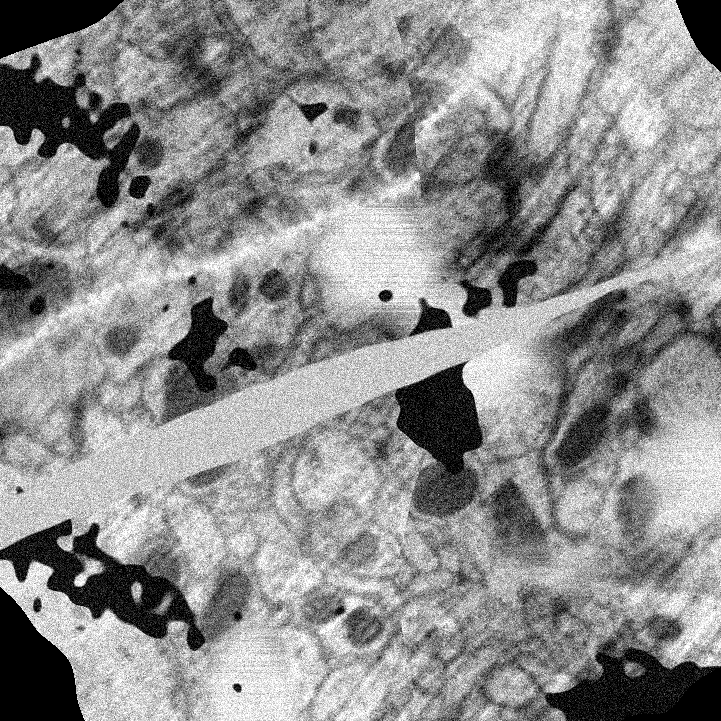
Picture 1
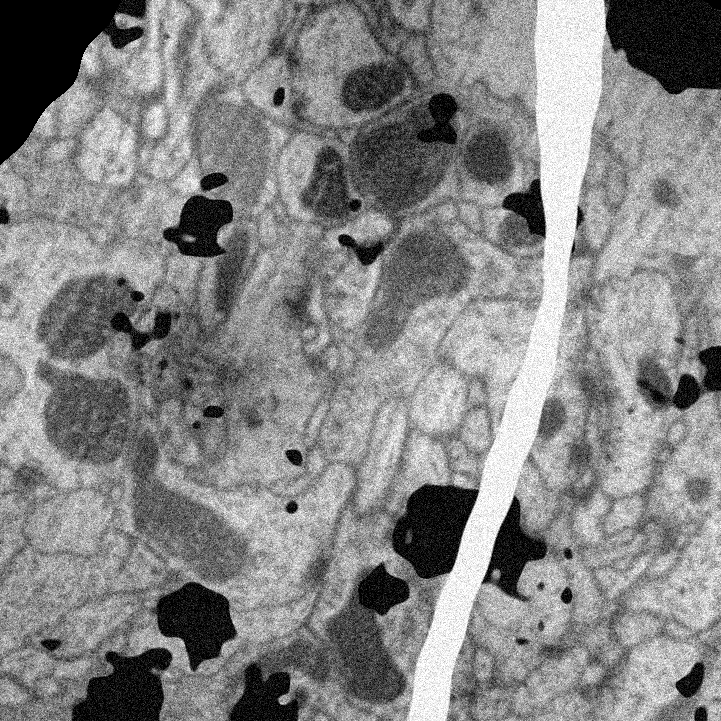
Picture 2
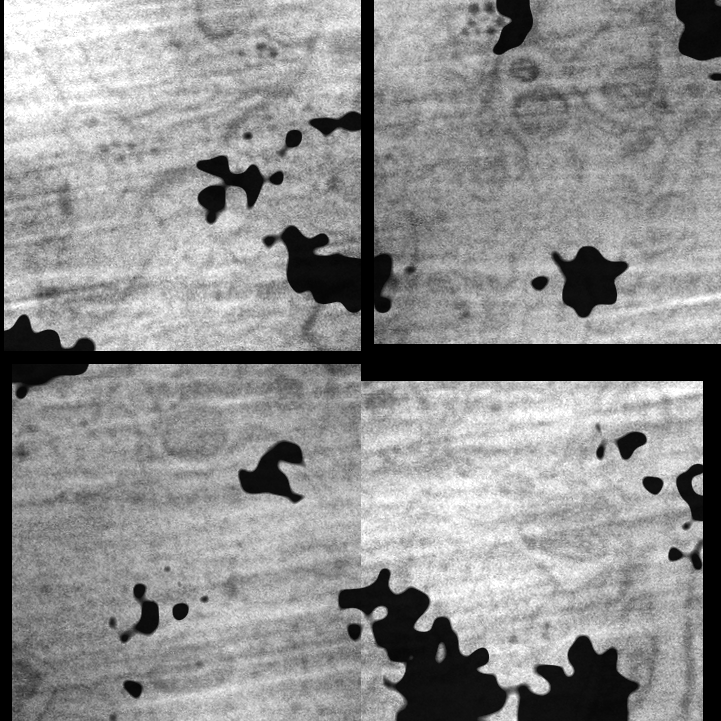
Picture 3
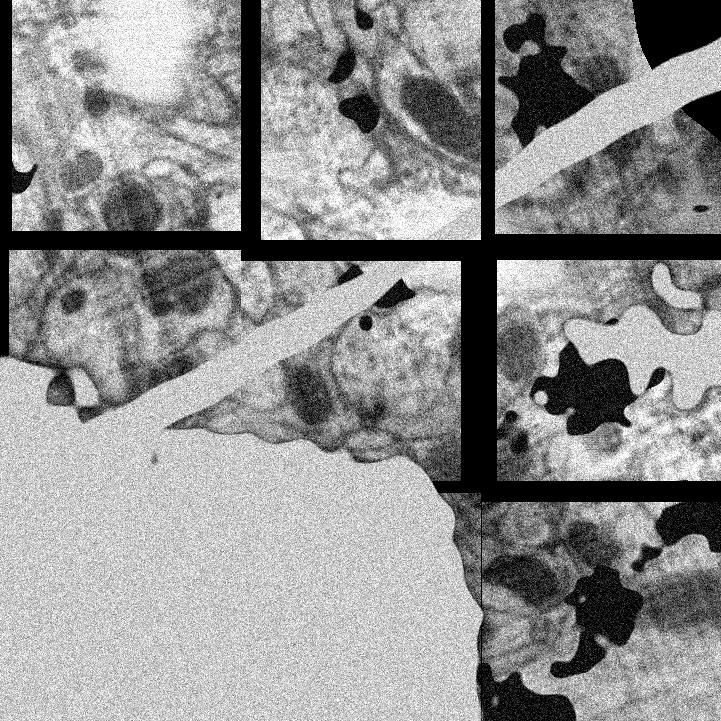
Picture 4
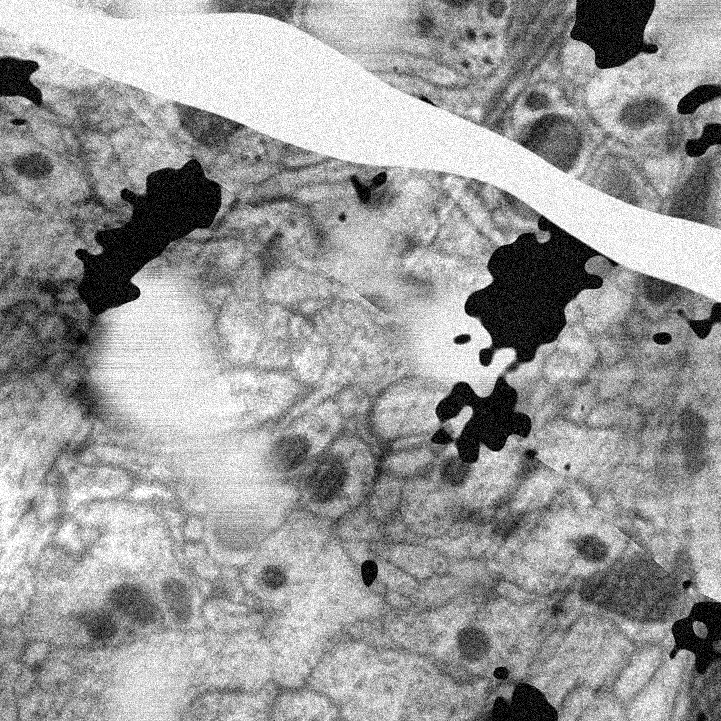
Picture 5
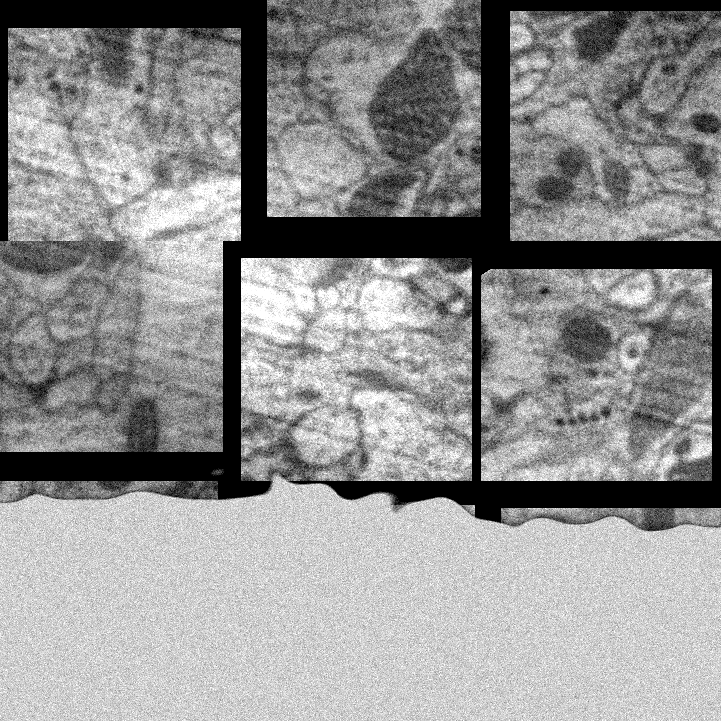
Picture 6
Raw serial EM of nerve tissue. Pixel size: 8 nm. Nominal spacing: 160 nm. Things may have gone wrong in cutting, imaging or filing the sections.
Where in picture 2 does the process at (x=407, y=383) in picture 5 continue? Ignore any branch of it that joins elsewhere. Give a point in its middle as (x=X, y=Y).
(x=439, y=408)

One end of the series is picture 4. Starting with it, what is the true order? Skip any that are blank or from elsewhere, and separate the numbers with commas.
4, 1, 3, 5, 6, 2

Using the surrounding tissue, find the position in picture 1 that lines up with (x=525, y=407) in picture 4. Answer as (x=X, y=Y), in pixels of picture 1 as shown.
(x=393, y=543)

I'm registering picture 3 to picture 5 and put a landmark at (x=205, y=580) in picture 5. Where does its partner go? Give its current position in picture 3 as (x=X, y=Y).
(x=160, y=482)

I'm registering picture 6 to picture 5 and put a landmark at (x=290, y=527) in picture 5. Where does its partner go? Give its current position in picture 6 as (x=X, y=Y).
(x=720, y=82)

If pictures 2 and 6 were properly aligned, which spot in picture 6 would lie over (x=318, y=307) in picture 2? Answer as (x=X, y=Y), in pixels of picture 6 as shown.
(x=359, y=284)

